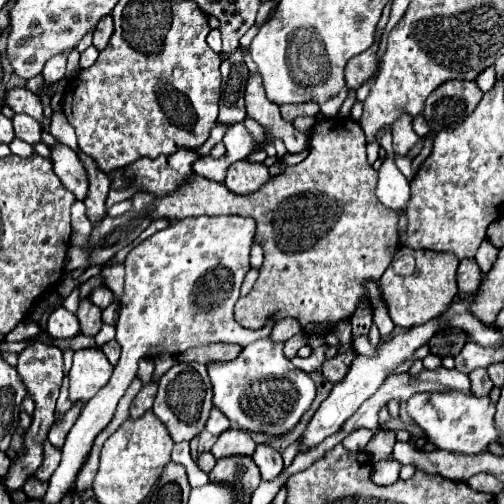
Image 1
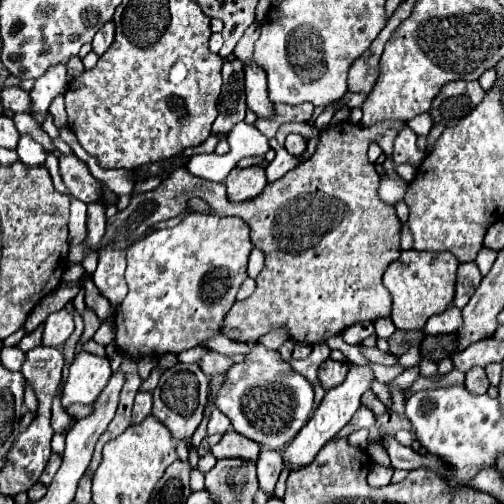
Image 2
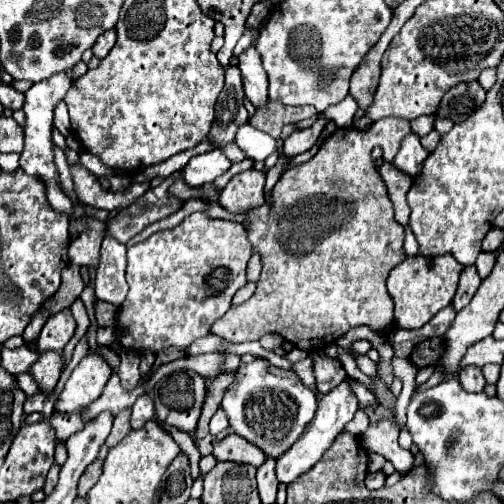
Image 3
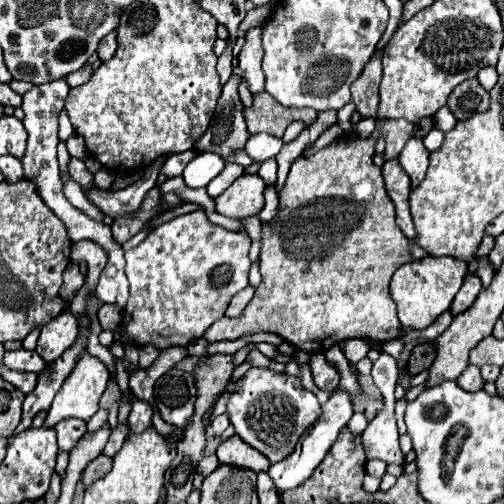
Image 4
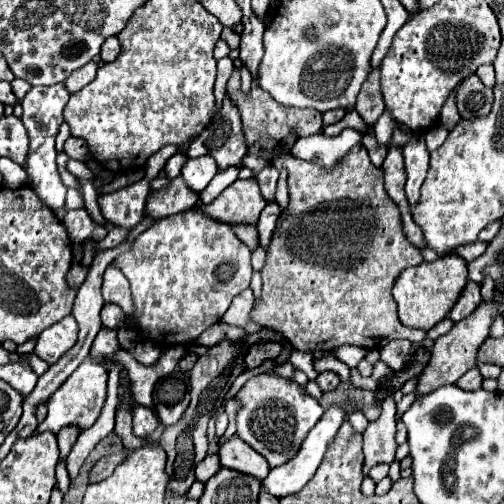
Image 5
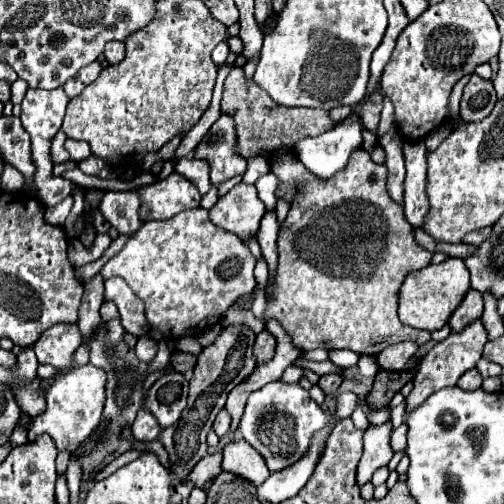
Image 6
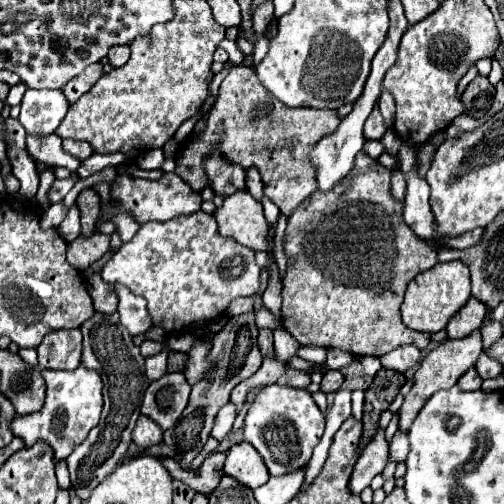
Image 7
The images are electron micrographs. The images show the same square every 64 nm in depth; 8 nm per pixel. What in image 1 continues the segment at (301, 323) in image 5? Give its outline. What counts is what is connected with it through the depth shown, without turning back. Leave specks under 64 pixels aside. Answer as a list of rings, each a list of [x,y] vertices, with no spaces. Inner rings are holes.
[[[340,116],[324,118],[312,126],[308,156],[300,164],[288,166],[282,174],[270,178],[268,184],[262,184],[258,192],[234,194],[224,184],[200,176],[200,180],[196,180],[196,184],[192,184],[188,192],[180,192],[180,196],[172,196],[172,200],[156,200],[146,192],[134,194],[134,206],[130,212],[116,218],[106,216],[92,228],[92,234],[88,238],[88,250],[80,246],[70,246],[64,260],[64,272],[70,274],[80,268],[86,270],[92,266],[92,260],[94,264],[106,264],[106,260],[110,260],[118,250],[134,244],[154,218],[180,220],[186,216],[200,214],[250,216],[258,224],[254,240],[264,248],[264,262],[250,294],[236,302],[236,322],[244,328],[262,328],[266,318],[270,316],[294,316],[302,322],[304,330],[310,322],[328,322],[328,328],[332,328],[336,322],[346,320],[354,314],[358,302],[368,296],[362,286],[364,280],[380,280],[398,250],[398,214],[378,202],[374,194],[376,180],[376,170],[366,162],[366,136],[360,124]]]

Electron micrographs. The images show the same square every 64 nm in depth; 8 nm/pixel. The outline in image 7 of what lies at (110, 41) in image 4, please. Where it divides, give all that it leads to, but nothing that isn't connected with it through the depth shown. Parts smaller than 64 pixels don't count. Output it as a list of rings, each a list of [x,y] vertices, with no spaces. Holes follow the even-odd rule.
[[[112,46],[108,50],[108,62],[116,68],[116,66],[122,66],[128,62],[128,56],[130,56],[130,48],[128,46]]]

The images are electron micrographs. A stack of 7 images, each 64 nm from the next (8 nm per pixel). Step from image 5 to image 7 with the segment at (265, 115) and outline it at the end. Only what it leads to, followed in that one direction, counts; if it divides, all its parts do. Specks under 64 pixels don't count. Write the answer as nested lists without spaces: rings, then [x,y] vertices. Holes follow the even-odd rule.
[[[234,66],[230,70],[230,74],[222,80],[220,84],[220,94],[218,100],[214,104],[214,108],[210,110],[208,116],[208,128],[204,130],[204,134],[198,140],[188,140],[186,146],[180,150],[176,162],[180,164],[176,174],[182,176],[184,182],[188,182],[192,188],[198,188],[198,192],[210,184],[204,168],[202,168],[202,158],[206,154],[210,154],[210,150],[214,150],[216,144],[220,144],[220,152],[224,152],[232,162],[250,168],[256,166],[262,174],[262,180],[268,184],[266,194],[268,198],[286,214],[290,216],[292,210],[306,200],[306,196],[312,194],[312,190],[316,190],[316,174],[312,164],[308,162],[308,150],[310,146],[320,140],[326,134],[332,134],[340,124],[340,118],[336,116],[334,110],[316,110],[316,108],[288,108],[284,104],[280,104],[278,100],[274,100],[272,94],[268,94],[268,90],[264,90],[264,86],[256,80],[256,74],[252,68],[248,66]]]

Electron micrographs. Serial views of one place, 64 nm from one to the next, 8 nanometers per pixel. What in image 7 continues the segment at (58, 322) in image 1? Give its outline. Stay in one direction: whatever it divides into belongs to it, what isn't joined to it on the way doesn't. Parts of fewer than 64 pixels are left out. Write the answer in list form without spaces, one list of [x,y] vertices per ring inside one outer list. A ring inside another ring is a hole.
[[[52,330],[44,336],[38,350],[40,368],[52,370],[74,370],[80,366],[82,356],[82,332],[72,330]]]

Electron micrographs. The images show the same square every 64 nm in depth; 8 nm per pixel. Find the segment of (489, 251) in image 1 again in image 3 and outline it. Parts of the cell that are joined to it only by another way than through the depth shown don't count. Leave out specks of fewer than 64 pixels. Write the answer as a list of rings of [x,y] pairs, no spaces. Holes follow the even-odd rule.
[[[482,252],[482,254],[478,256],[478,260],[476,260],[478,274],[480,274],[482,278],[486,278],[486,276],[490,274],[494,262],[496,262],[496,254],[494,254],[494,252]]]

